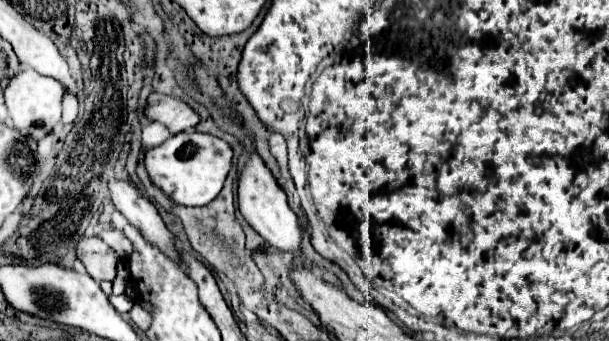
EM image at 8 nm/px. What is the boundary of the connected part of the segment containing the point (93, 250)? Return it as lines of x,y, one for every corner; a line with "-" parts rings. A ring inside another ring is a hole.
84,237
76,245
76,255
80,255
78,259
84,263
88,275
92,279
96,279
96,281
114,281
116,265
118,265
120,257
102,239

